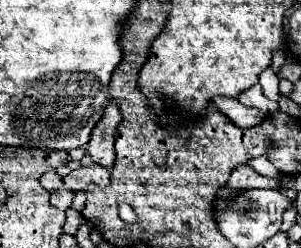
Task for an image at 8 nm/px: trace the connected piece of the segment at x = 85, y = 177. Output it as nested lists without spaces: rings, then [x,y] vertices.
[[[96,163],[82,165],[80,169],[66,175],[62,181],[64,181],[64,187],[74,191],[74,193],[76,191],[86,191],[86,185],[90,185],[90,183],[106,187],[110,183],[110,169],[104,169],[104,167],[96,165]]]

